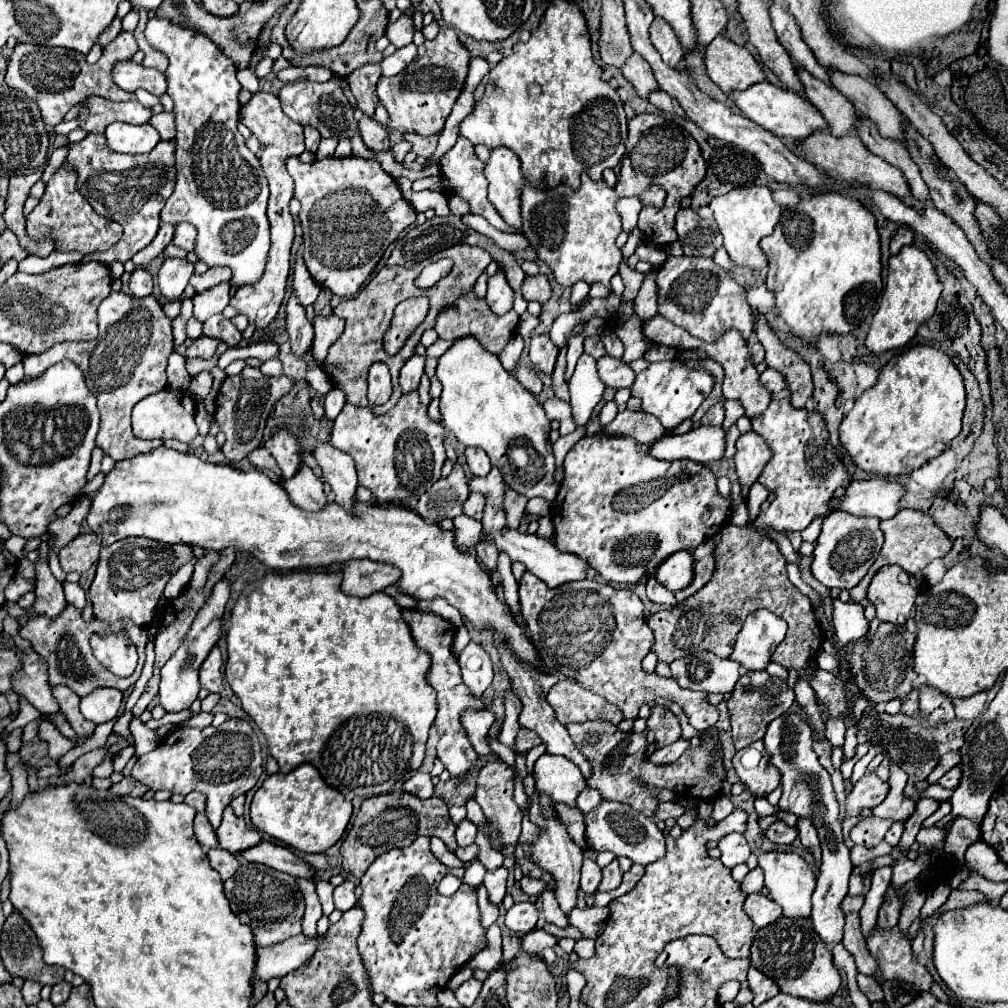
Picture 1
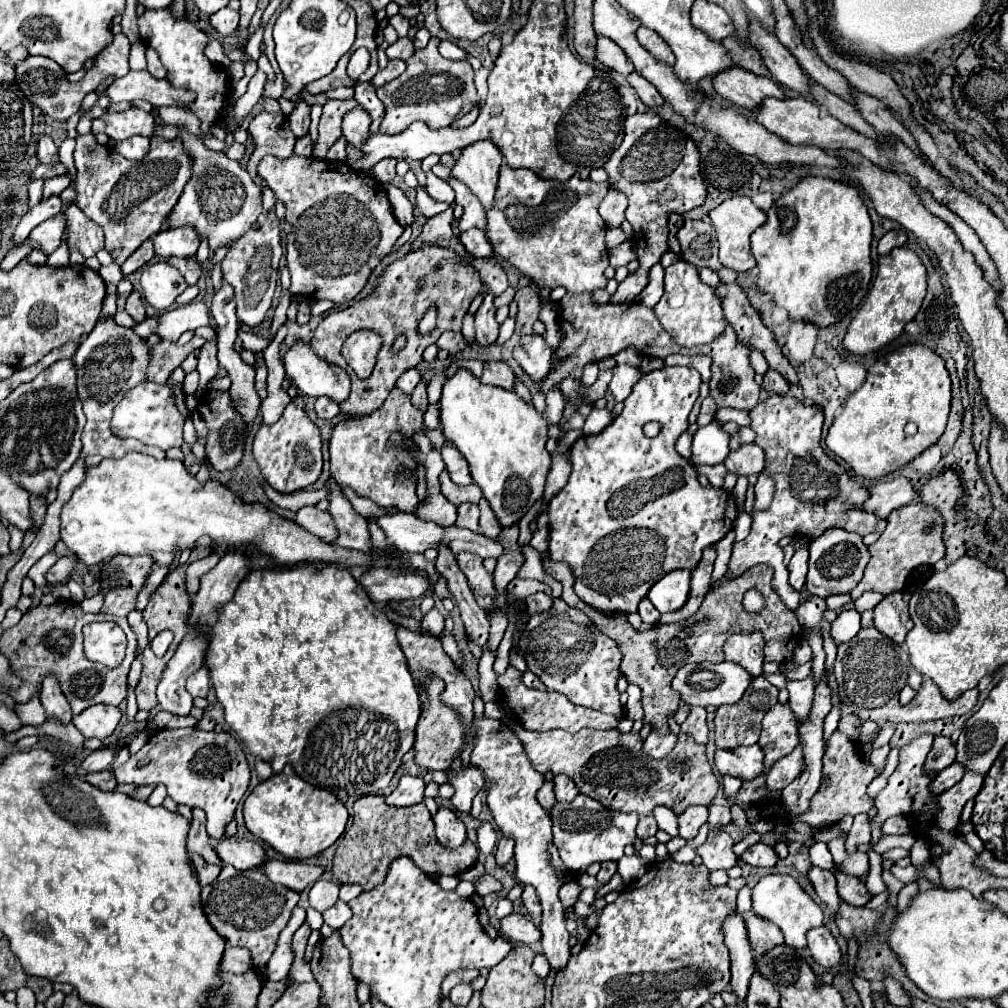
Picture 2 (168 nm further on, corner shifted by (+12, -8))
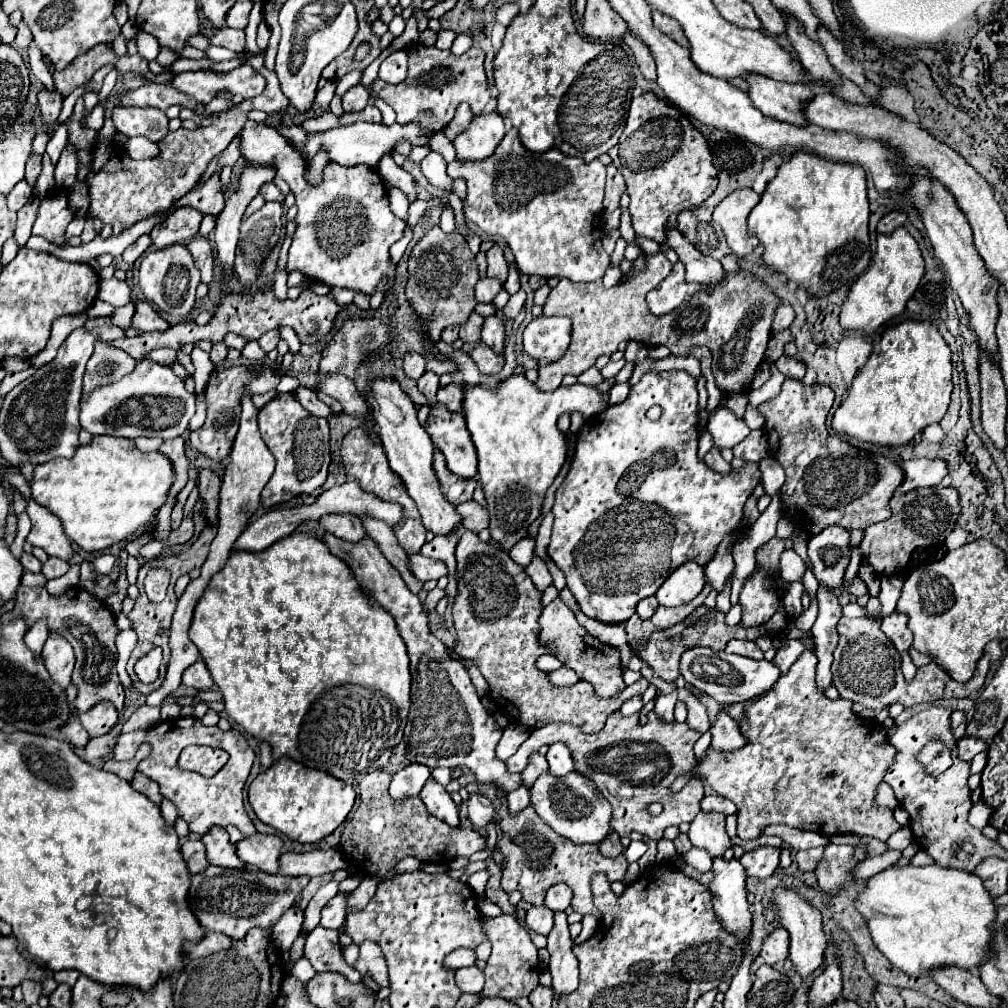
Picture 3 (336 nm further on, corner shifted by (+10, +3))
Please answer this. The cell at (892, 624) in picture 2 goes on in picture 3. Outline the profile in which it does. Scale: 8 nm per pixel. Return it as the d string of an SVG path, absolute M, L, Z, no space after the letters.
M891 613L881 619L881 629L899 653L903 653L911 647L913 641L911 641L911 631L907 629L907 617L903 617L899 613Z

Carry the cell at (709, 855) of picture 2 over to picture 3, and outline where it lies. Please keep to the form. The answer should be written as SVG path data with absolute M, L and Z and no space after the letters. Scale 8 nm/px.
M699 811L699 815L691 821L691 829L687 835L695 847L707 849L711 857L719 857L731 847L729 835L725 831L725 815L723 813Z

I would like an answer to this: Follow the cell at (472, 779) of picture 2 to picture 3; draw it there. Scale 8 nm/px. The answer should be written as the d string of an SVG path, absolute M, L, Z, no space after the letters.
M471 795L467 805L469 805L469 819L477 829L485 831L485 827L491 821L495 821L495 805L487 797Z

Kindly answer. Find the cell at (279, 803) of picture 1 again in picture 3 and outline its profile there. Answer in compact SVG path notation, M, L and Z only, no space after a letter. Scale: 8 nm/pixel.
M281 757L267 771L261 771L249 785L249 803L255 815L269 827L299 843L315 843L331 835L347 817L355 803L349 783L333 779L329 773L307 769L297 761Z

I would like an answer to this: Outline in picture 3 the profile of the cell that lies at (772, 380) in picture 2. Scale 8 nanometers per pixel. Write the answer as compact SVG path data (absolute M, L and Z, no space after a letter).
M783 355L783 357L777 359L777 369L779 369L781 373L785 373L787 377L791 377L791 379L803 379L807 367L805 367L803 361L799 361L799 359L795 359L795 357Z

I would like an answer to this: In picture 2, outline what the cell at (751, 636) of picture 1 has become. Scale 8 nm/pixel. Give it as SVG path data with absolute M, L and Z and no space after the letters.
M735 632L725 642L725 660L743 666L751 676L759 676L763 672L763 648L765 638L761 632Z

